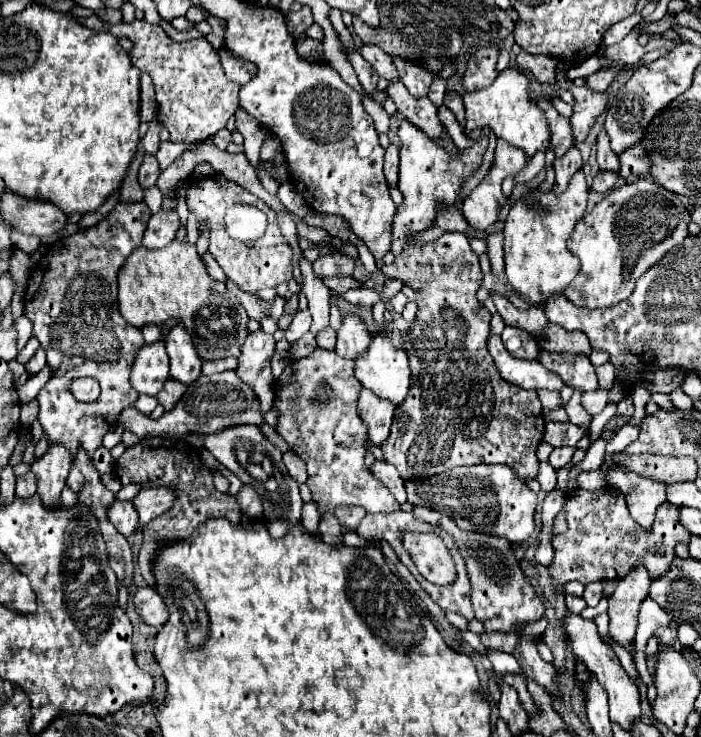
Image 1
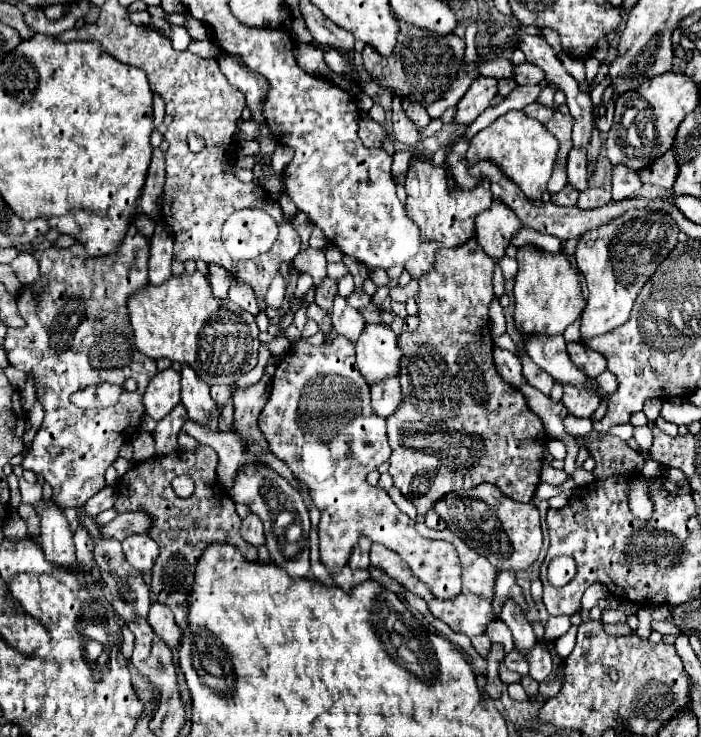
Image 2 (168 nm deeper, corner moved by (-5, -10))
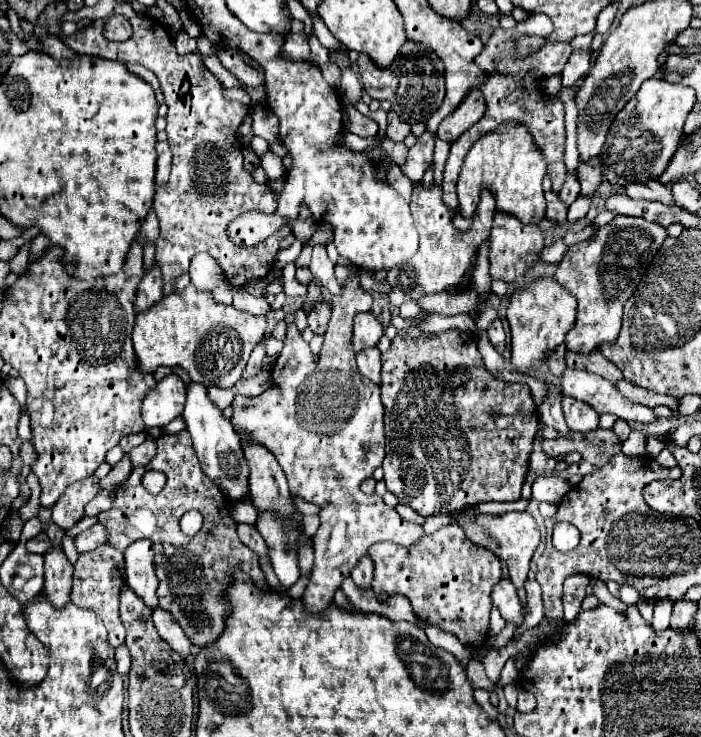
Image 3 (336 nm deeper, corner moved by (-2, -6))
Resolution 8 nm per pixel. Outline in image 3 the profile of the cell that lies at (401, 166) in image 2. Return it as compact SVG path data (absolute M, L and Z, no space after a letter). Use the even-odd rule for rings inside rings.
M428 130L416 140L416 144L408 150L406 164L400 166L402 174L408 176L412 182L422 180L426 168L432 164L432 152L434 152L434 134Z

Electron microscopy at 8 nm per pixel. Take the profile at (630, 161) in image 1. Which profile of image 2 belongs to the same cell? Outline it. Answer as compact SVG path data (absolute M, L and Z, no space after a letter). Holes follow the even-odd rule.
M669 150L667 154L663 154L657 162L653 162L645 170L641 170L639 178L643 184L653 184L653 186L661 186L665 190L671 190L675 184L675 178L677 178L675 152Z

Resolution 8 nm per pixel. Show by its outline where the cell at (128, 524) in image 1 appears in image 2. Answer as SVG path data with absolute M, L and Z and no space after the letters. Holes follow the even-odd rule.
M133 534L123 542L123 554L127 562L141 574L151 572L155 558L159 556L159 546L147 534Z

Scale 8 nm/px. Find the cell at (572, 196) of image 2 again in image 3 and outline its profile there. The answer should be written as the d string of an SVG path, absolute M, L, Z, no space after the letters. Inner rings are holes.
M554 190L546 192L546 218L556 220L556 222L564 222L566 212L568 212L568 206L564 206L564 202L560 202L558 192L554 192Z

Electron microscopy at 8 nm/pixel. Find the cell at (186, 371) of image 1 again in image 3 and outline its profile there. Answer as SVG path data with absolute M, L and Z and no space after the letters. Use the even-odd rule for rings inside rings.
M196 382L186 384L186 406L182 418L186 420L186 430L192 436L194 450L208 478L212 478L212 482L216 482L216 486L220 486L220 490L224 490L228 498L244 496L248 492L248 464L240 450L238 434L234 432L230 420L222 414L222 410L210 400L204 386Z

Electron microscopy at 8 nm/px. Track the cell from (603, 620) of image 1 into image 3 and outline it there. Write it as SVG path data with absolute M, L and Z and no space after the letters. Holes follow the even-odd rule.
M576 574L576 576L568 576L564 580L564 594L562 594L562 602L564 602L564 620L576 620L576 614L580 614L580 604L586 598L586 588L590 586L590 578L584 574Z

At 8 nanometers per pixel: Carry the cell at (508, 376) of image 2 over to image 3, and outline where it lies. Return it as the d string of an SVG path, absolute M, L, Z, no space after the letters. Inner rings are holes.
M496 320L496 322L492 324L492 328L488 330L488 338L490 338L490 342L492 342L492 344L496 344L496 350L498 350L498 352L502 352L502 350L504 350L504 344L506 344L506 342L504 342L504 338L506 338L506 336L504 336L502 322L500 322L500 320Z

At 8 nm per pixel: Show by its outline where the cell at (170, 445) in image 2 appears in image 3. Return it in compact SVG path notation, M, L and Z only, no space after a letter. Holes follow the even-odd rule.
M146 438L144 444L130 450L130 460L132 460L134 466L144 466L154 458L154 454L156 454L156 440Z

